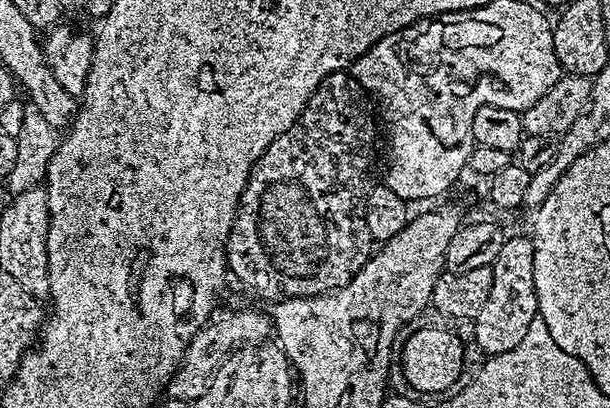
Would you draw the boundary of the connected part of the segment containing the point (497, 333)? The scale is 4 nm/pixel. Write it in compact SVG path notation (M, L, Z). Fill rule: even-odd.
M509 237L502 252L498 252L498 256L492 261L491 267L490 300L486 300L486 308L482 308L482 312L474 320L476 346L484 356L510 352L522 340L522 336L526 336L526 328L530 328L530 324L538 317L531 237Z

